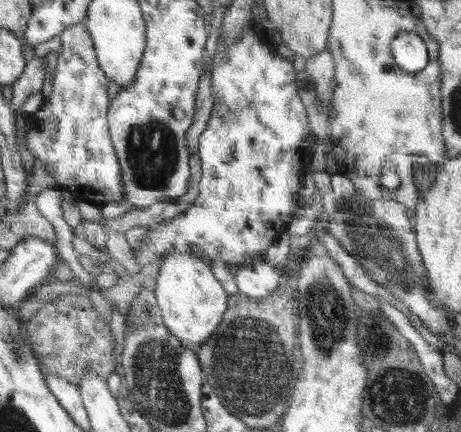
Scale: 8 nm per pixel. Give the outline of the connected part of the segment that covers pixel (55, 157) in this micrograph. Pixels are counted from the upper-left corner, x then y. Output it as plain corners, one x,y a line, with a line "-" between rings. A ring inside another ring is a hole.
84,22
70,25
60,34
63,45
62,52
58,54
57,71
53,77
51,97
45,98
41,108
31,114
25,115
29,128
26,132
26,145
31,154
41,162
45,162
45,170
55,178
58,187
65,188
80,205
83,203
102,207
108,202
124,200
126,192
122,183
122,166
112,142
110,130
107,130
107,74
97,64
95,46
91,32

